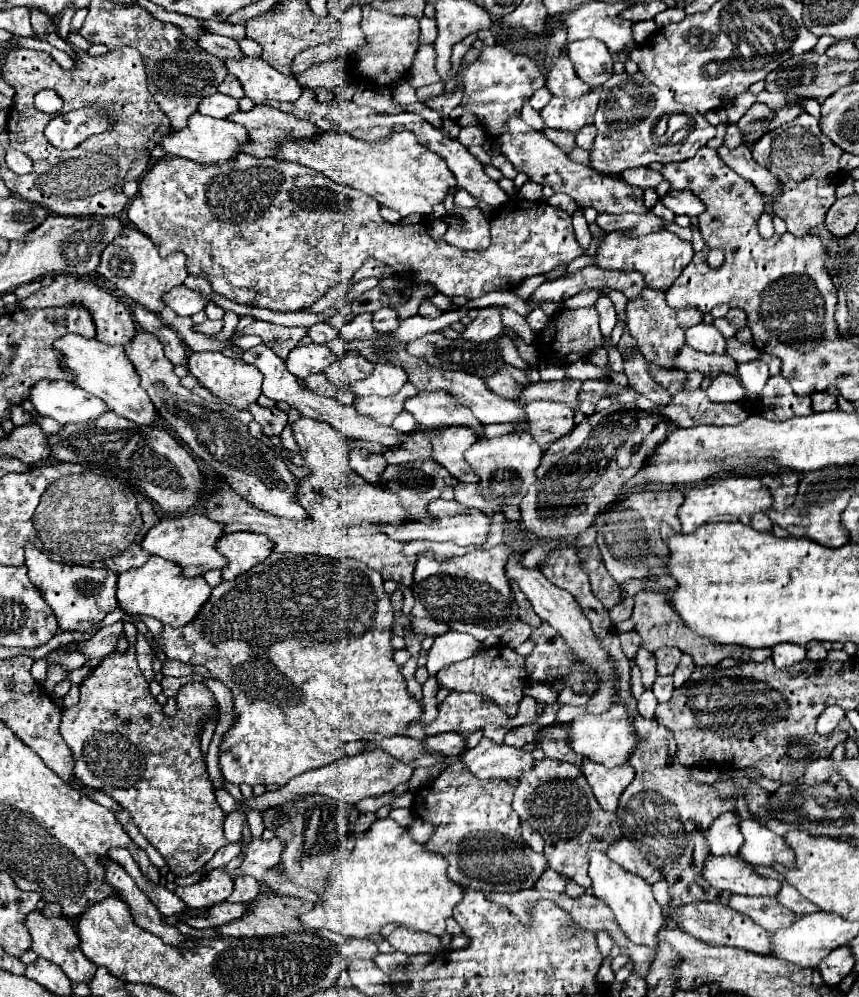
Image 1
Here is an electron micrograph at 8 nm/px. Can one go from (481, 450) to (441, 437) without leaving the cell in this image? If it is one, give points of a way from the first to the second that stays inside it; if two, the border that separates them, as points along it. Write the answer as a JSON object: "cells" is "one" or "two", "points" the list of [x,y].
{"cells":"two","points":[[478,440],[465,452],[464,455],[466,461],[469,463],[469,466],[472,467],[474,473],[477,475],[477,478],[479,478],[478,483]]}

